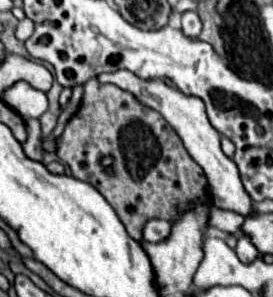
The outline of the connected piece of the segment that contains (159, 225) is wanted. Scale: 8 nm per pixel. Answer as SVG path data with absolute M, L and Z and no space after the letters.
M152 220L148 226L144 226L144 240L146 242L162 242L170 236L172 224L166 220Z

